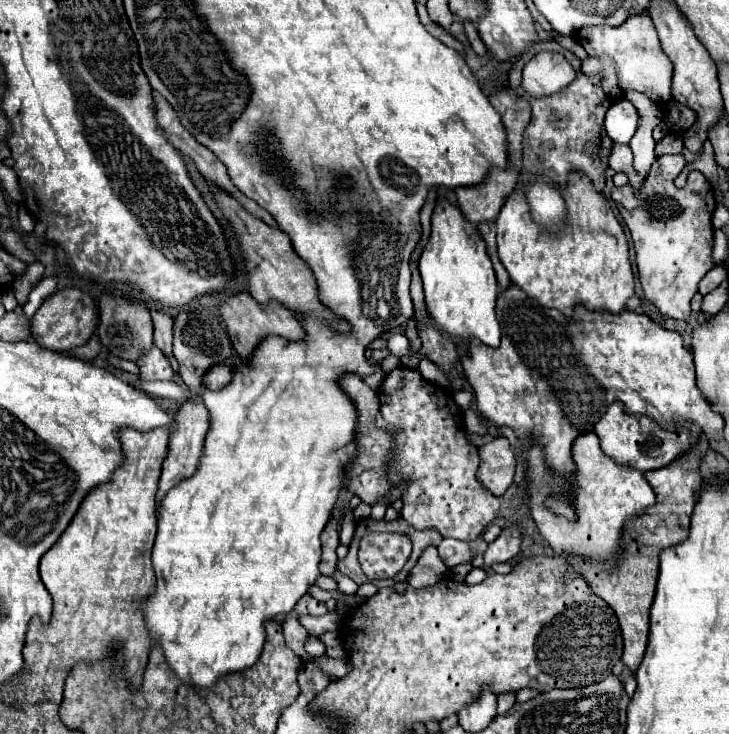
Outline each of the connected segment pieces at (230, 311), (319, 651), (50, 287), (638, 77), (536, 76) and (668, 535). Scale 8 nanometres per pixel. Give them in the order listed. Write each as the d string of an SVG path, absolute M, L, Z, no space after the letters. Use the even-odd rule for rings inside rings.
M240 293L240 295L234 295L226 301L222 301L220 313L228 327L232 347L236 349L236 353L242 361L250 361L252 353L256 351L260 341L266 339L268 335L278 335L288 341L304 341L304 337L306 337L302 323L296 319L296 315L290 309L284 309L284 305L272 305L272 309L260 309L260 305L256 305L256 301L252 301L252 297L248 293Z
M308 637L306 639L306 643L304 643L304 649L306 649L306 653L310 655L310 657L314 657L314 659L318 659L318 657L322 657L324 655L324 643L318 639L318 637Z
M50 279L50 281L40 281L40 283L30 291L28 301L26 301L24 307L22 307L26 319L30 319L30 317L36 313L36 309L42 305L42 301L44 301L48 295L54 293L54 289L56 289L56 279Z
M646 13L630 15L620 27L590 27L590 29L580 29L578 37L580 45L586 49L590 57L602 57L606 55L608 59L614 61L616 65L616 79L618 87L624 91L640 91L648 95L654 103L666 105L672 99L670 87L672 87L672 61L668 55L662 51L662 45L658 41L656 29L652 25L652 19Z
M542 51L526 63L522 89L530 97L548 97L562 91L574 79L572 65L560 53Z
M702 435L698 445L686 453L686 457L676 459L674 465L668 465L666 469L658 471L646 471L646 479L652 485L656 493L656 505L648 509L648 513L640 513L640 517L632 519L632 525L624 529L624 557L622 563L612 569L600 569L600 565L582 563L578 559L570 559L576 569L588 569L588 573L582 573L590 585L590 589L602 597L616 613L622 639L624 639L624 653L622 663L636 673L648 645L650 635L650 607L656 593L656 581L658 581L658 555L662 549L672 547L688 539L690 533L690 517L694 511L696 501L700 499L704 477L700 473L700 461L710 449L708 439Z

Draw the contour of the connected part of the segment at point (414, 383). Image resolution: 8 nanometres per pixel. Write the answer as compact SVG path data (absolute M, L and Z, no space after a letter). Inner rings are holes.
M398 367L386 375L378 391L380 397L380 411L386 425L386 431L394 439L394 451L386 457L388 481L394 487L406 485L402 493L402 509L400 517L408 521L414 529L428 529L436 527L442 537L454 537L460 541L474 541L486 525L496 517L500 503L498 499L476 479L478 471L478 449L466 441L464 427L462 427L462 411L454 403L450 393L444 393L444 387L428 383L416 369Z

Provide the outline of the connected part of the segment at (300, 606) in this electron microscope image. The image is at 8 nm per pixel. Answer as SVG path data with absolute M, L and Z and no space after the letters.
M307 593L295 605L294 611L298 616L307 614L319 616L323 615L324 613L327 613L328 609L325 603L317 601L315 598L313 598Z

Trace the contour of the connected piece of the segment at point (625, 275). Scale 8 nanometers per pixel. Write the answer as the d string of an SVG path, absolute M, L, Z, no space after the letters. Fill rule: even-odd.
M572 177L572 185L562 189L562 197L568 205L568 223L560 233L548 233L544 227L532 221L522 189L516 189L506 199L496 219L496 239L500 261L506 267L512 285L520 287L530 299L536 299L542 307L558 309L566 319L572 317L576 303L582 303L590 311L622 313L628 299L634 295L634 275L630 265L628 240L622 231L622 225L612 213L610 201L604 199L602 193L594 191L592 183L584 181L584 177Z

